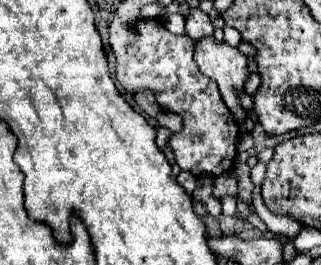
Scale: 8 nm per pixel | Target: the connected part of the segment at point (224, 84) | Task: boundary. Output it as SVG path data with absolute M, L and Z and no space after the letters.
M203 36L195 44L193 60L205 76L217 82L221 98L235 120L243 122L247 114L239 102L239 96L235 94L243 90L243 84L249 76L247 58L237 48L231 48L227 42L219 42L213 36Z

